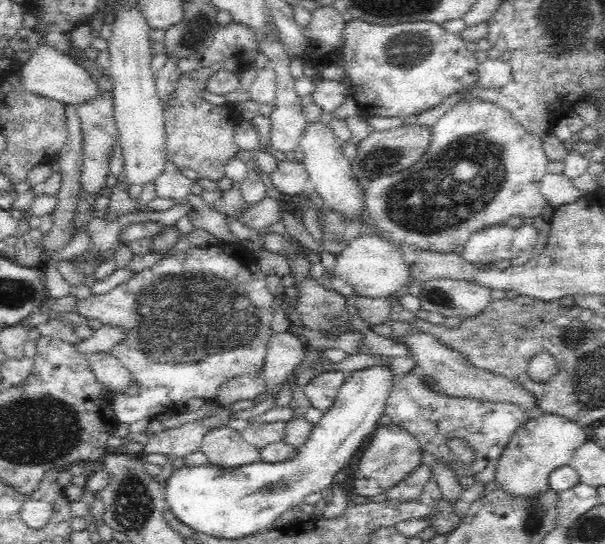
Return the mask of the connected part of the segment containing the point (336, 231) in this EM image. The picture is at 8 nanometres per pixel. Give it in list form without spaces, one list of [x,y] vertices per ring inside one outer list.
[[[483,100],[458,103],[450,106],[430,128],[433,140],[429,150],[421,160],[417,160],[417,164],[413,164],[411,170],[377,177],[362,185],[362,214],[367,224],[346,220],[337,211],[327,208],[327,203],[321,204],[321,208],[317,209],[317,221],[323,231],[323,248],[327,252],[336,255],[360,235],[379,231],[396,246],[409,244],[419,250],[453,253],[457,246],[467,243],[475,232],[501,225],[511,217],[533,219],[549,205],[539,188],[549,162],[542,140],[526,132],[507,110]]]

